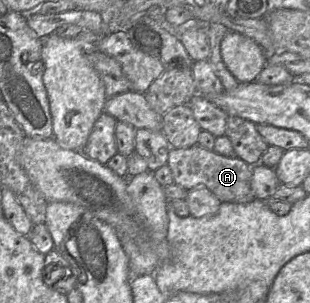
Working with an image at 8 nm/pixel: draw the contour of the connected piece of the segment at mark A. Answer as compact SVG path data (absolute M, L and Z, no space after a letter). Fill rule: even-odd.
M198 145L190 148L171 148L167 166L172 172L174 183L187 191L207 188L221 203L248 203L256 199L251 188L254 165L244 162L237 156L225 157Z

